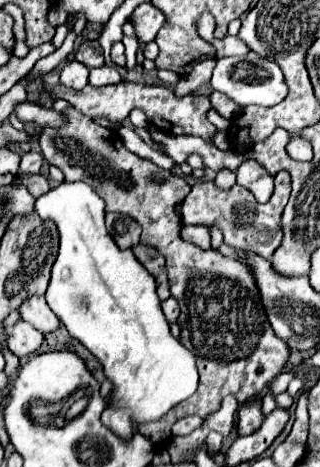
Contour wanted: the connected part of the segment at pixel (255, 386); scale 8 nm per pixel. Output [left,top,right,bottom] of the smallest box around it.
[39,107,289,451]

